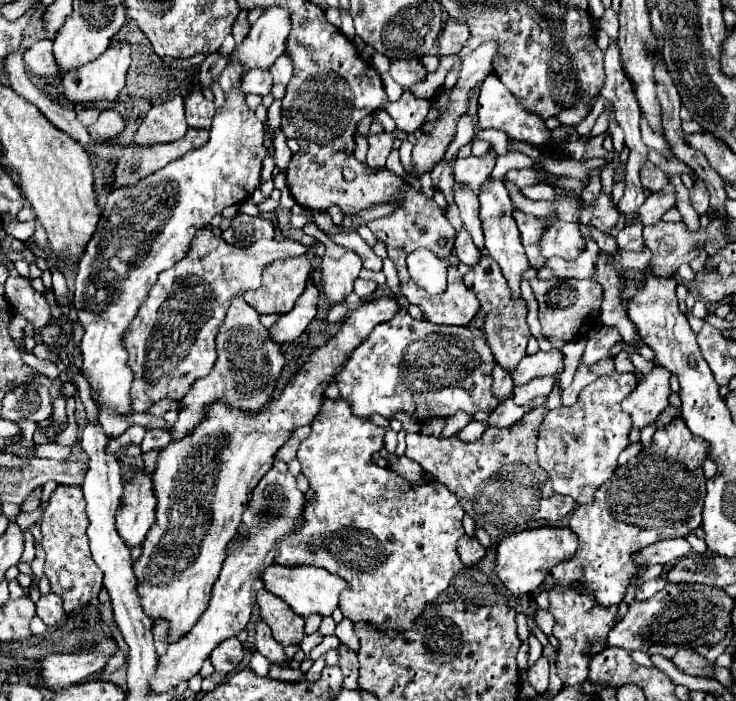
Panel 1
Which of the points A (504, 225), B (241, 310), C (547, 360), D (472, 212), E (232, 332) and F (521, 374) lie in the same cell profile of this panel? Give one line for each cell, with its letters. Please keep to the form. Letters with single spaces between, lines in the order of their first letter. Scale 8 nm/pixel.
A
B E
C F
D

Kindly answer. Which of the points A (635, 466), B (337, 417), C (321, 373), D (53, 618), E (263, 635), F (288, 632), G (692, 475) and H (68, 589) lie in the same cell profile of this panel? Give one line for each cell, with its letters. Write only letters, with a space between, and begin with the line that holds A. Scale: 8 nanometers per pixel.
A G
B
C
D
E
F
H

